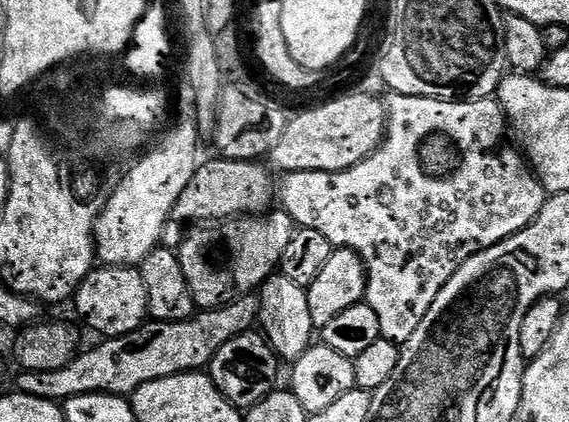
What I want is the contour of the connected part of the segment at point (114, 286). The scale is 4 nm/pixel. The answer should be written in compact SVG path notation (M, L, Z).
M107 265L95 268L80 283L78 292L72 298L78 304L78 313L86 325L103 338L123 337L139 329L147 320L148 295L144 279L137 268L124 265Z

